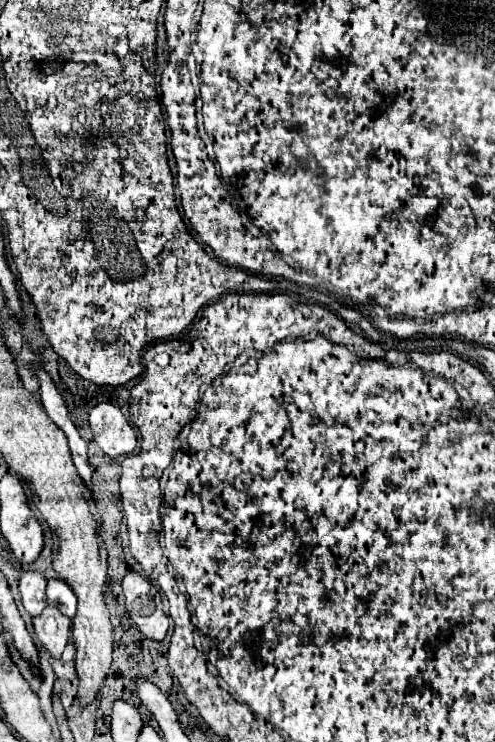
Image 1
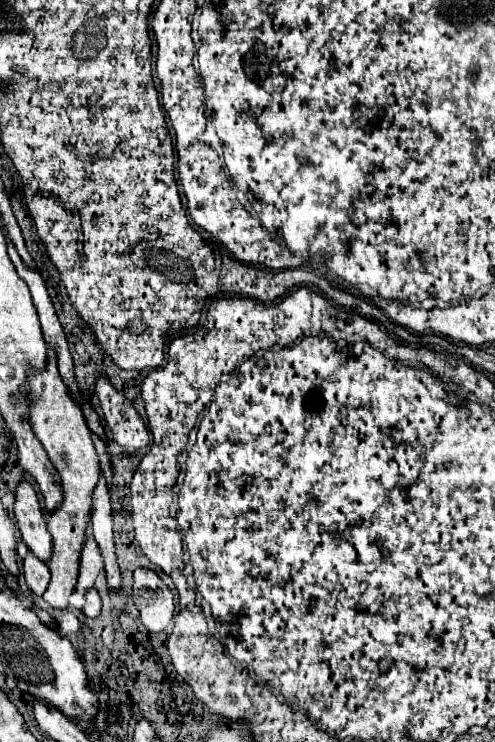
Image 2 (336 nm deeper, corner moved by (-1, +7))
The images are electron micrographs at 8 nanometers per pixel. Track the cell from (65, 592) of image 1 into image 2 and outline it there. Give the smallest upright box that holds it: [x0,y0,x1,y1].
[84,587,102,617]

